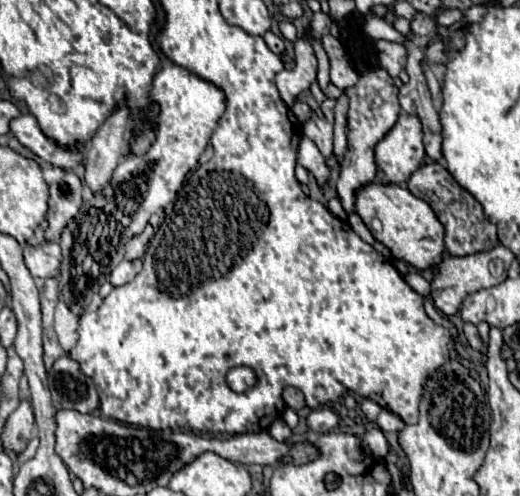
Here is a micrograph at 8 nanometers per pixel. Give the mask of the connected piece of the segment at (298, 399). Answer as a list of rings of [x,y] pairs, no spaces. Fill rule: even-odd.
[[[294,387],[284,389],[284,401],[286,401],[288,407],[292,407],[292,409],[296,409],[296,411],[300,411],[302,407],[306,407],[304,395],[302,395],[298,389],[294,389]]]

